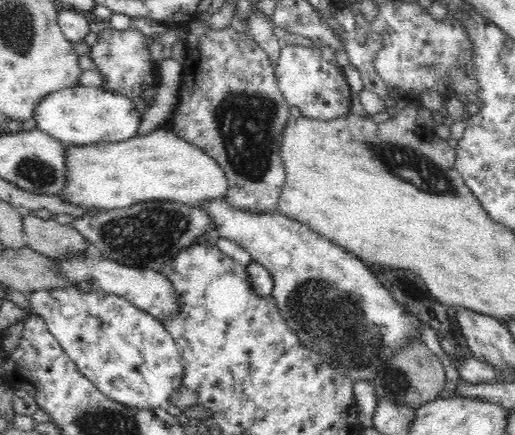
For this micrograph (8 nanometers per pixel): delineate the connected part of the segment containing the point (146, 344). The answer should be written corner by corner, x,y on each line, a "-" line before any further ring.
77,286
60,289
34,290
27,293
33,313
43,317
52,336
61,344
68,358
91,383
110,400
128,408
156,409
170,404
170,395
182,388
184,362
172,336
166,332
160,320
142,311
132,302
119,295
100,291
84,292

